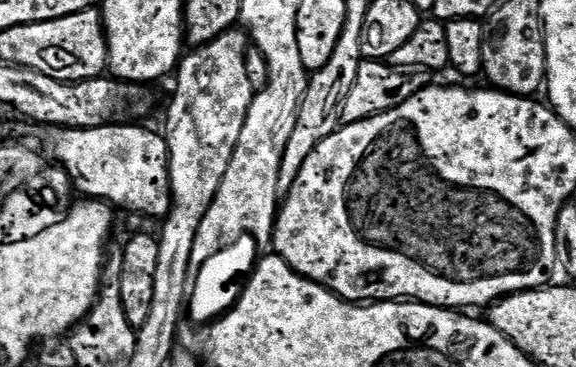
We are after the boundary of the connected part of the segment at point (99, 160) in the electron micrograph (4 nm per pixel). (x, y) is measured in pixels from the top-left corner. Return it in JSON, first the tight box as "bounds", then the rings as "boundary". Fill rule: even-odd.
{"bounds":[49,124,170,219],"boundary":[[[107,124],[87,130],[54,128],[49,131],[53,161],[70,175],[77,193],[101,200],[119,211],[131,210],[146,218],[165,219],[170,213],[170,153],[165,137],[142,126]]]}

